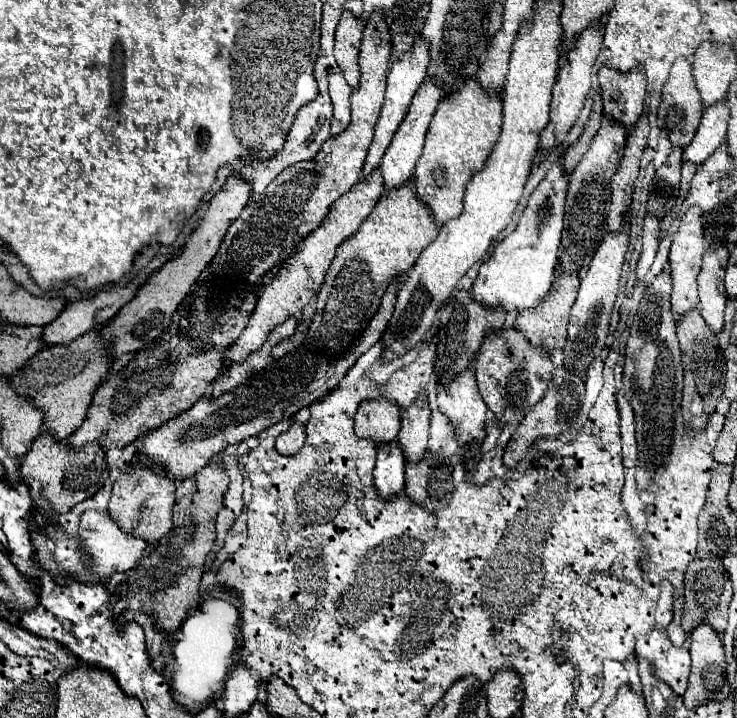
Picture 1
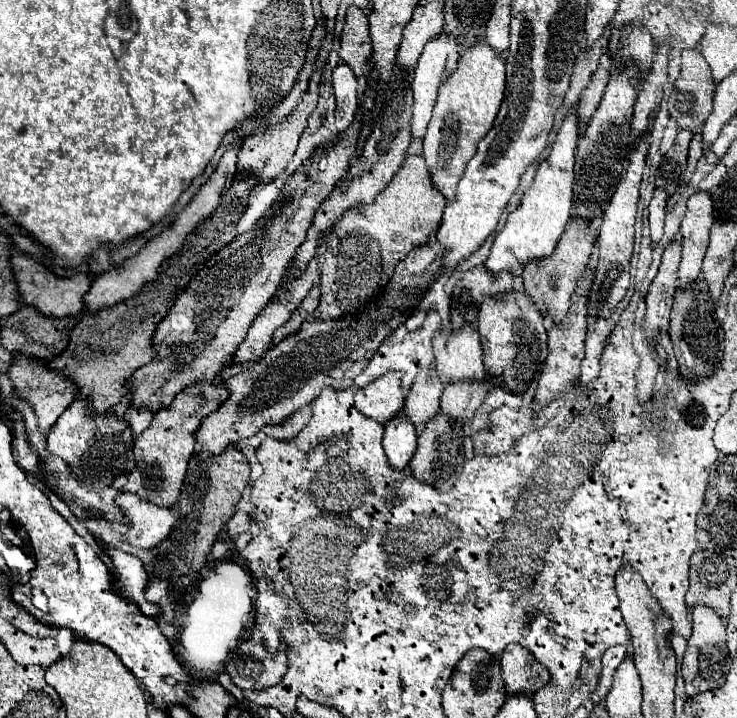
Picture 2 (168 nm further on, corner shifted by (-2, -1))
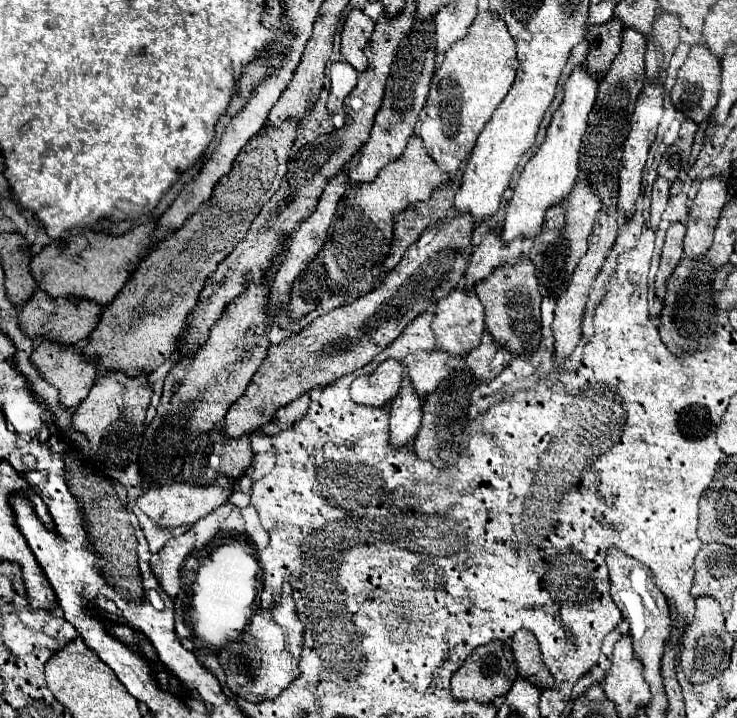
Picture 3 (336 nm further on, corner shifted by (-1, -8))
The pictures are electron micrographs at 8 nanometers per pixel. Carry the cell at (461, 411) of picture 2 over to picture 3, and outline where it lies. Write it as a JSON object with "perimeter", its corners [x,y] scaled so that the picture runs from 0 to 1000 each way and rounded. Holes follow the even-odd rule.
{"perimeter":[[[658,460],[653,468],[653,479],[642,485],[634,496],[634,513],[647,529],[666,529],[682,518],[693,499],[693,490],[685,482],[674,479],[669,468]]]}

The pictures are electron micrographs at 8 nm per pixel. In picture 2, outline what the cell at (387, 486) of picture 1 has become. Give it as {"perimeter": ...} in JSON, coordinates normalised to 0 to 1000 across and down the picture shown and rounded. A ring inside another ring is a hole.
{"perimeter":[[[545,575],[535,586],[529,586],[529,592],[524,592],[521,631],[532,653],[545,656],[556,645],[564,625],[564,609],[567,600],[562,597],[562,592],[556,592],[556,586],[551,586],[551,581],[545,581]]]}

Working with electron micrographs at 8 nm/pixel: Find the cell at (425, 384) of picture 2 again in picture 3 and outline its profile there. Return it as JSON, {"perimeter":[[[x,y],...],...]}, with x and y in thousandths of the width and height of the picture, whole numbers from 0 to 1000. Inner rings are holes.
{"perimeter":[[[566,487],[550,499],[560,540],[571,554],[577,554],[579,546],[588,546],[623,504],[628,504],[626,496],[612,496],[601,487]]]}

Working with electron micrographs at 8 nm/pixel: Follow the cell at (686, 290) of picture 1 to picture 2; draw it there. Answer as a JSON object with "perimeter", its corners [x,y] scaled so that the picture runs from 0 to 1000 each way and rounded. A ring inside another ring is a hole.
{"perimeter":[[[955,266],[942,269],[934,277],[934,294],[923,313],[925,327],[925,364],[920,375],[923,403],[934,403],[950,383],[966,311],[969,311],[969,288],[963,272]]]}

